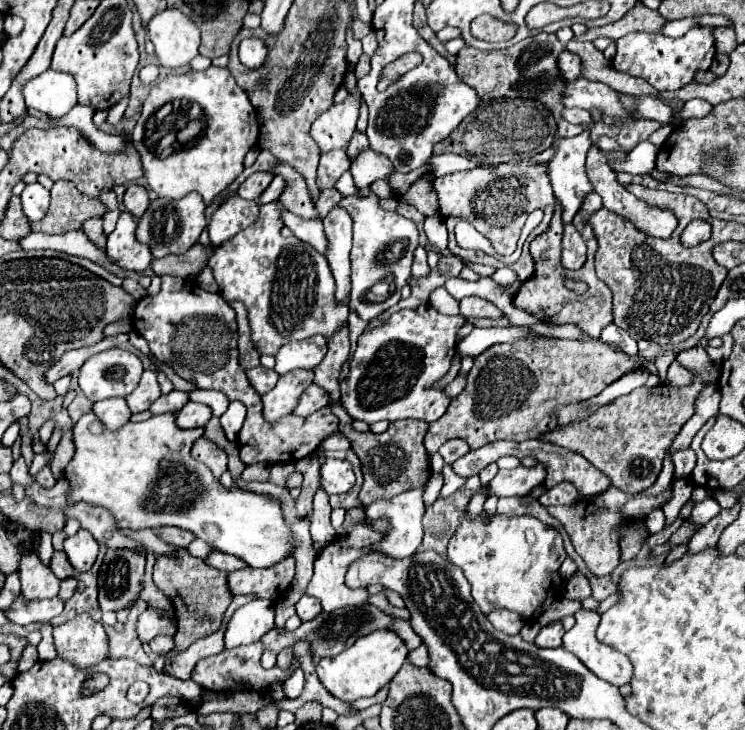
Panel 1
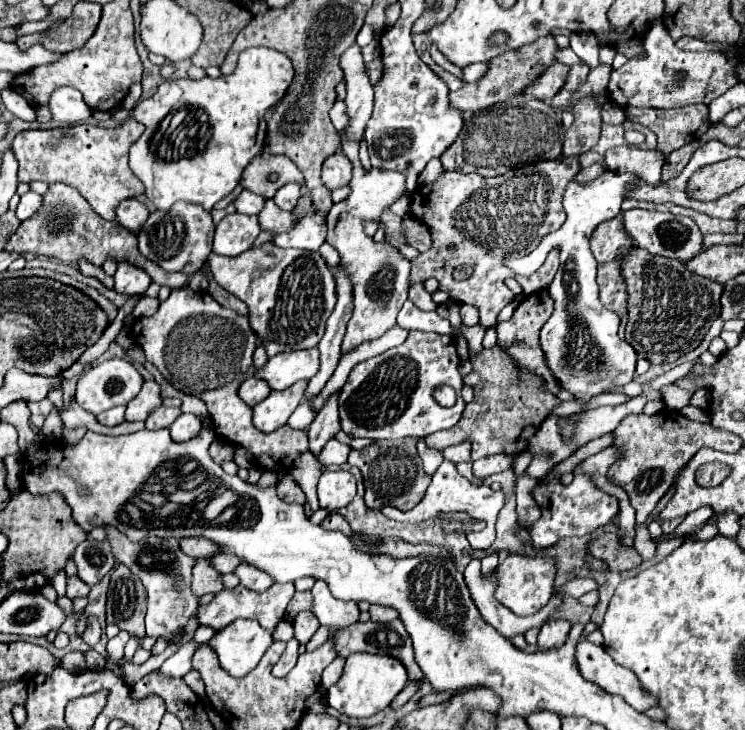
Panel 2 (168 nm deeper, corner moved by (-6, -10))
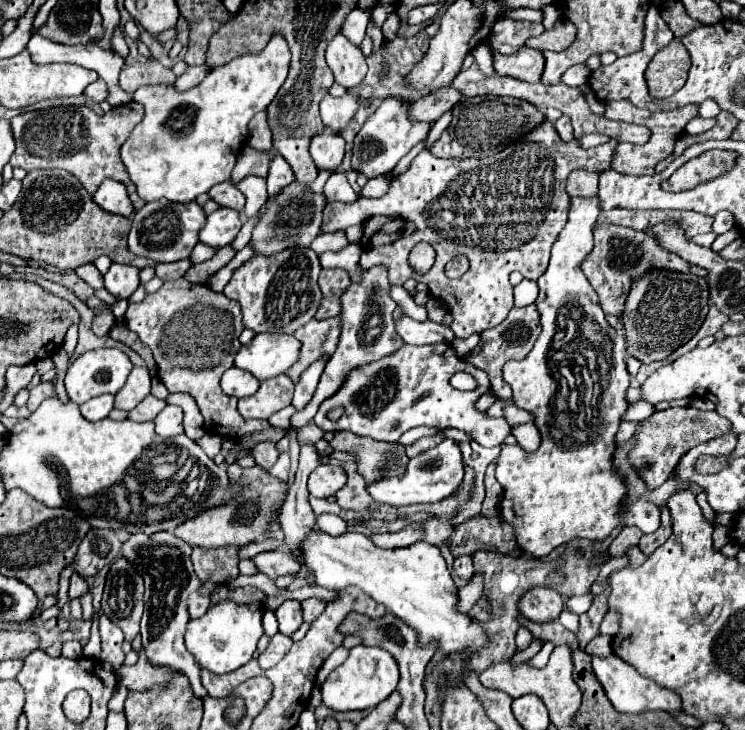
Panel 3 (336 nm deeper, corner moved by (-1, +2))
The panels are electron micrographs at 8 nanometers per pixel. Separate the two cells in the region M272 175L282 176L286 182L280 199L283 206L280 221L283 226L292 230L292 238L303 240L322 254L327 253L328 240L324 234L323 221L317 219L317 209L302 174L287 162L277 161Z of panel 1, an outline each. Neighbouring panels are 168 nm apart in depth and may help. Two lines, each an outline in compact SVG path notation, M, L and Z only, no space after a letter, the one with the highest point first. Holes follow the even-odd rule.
M277 161L272 175L282 176L286 182L284 194L280 199L283 209L289 210L301 218L317 219L317 209L300 172L289 166L287 162Z
M286 209L281 211L280 221L283 226L288 227L290 231L292 230L292 238L303 240L322 254L327 253L328 240L324 234L323 221L301 218Z

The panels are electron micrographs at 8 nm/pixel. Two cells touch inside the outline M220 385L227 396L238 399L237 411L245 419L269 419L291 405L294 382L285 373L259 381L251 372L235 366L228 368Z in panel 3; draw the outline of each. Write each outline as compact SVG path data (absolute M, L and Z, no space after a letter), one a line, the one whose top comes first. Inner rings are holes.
M231 366L221 377L220 385L227 396L240 399L253 396L259 390L261 381L251 372Z
M283 373L261 381L253 396L238 399L237 411L245 419L269 419L291 405L293 393L294 382Z

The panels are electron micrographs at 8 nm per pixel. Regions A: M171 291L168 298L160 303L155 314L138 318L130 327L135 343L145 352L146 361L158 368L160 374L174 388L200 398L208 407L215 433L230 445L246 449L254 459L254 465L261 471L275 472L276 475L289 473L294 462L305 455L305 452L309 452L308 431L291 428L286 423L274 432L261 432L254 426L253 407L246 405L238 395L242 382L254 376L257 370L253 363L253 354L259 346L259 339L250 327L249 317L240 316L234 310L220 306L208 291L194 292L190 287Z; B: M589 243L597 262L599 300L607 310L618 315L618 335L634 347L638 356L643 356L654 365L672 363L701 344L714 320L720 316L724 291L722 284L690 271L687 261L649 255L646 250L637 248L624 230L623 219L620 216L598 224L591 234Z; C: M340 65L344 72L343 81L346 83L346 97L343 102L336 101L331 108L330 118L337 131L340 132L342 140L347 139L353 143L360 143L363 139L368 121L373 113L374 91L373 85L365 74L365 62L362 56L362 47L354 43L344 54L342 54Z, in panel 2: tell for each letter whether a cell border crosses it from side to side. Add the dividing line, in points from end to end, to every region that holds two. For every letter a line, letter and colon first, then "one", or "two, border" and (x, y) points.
A: one
B: two, border (633, 245), (620, 258), (619, 273), (626, 292), (627, 322), (624, 329), (624, 337)
C: two, border (343, 101), (348, 120), (346, 125), (339, 131)

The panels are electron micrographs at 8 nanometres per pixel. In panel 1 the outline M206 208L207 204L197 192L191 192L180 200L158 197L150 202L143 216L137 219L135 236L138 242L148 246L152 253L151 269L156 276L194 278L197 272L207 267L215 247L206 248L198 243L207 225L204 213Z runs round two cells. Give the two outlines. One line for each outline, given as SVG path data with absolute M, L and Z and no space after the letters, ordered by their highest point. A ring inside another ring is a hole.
M191 192L180 200L158 197L150 202L143 216L137 219L135 236L138 242L148 246L153 259L164 258L168 254L184 255L198 243L202 231L206 228L206 208L207 204L197 192Z
M196 243L184 255L168 254L164 258L152 259L151 269L156 276L171 275L180 278L194 278L194 275L207 267L208 259L215 247L204 247Z

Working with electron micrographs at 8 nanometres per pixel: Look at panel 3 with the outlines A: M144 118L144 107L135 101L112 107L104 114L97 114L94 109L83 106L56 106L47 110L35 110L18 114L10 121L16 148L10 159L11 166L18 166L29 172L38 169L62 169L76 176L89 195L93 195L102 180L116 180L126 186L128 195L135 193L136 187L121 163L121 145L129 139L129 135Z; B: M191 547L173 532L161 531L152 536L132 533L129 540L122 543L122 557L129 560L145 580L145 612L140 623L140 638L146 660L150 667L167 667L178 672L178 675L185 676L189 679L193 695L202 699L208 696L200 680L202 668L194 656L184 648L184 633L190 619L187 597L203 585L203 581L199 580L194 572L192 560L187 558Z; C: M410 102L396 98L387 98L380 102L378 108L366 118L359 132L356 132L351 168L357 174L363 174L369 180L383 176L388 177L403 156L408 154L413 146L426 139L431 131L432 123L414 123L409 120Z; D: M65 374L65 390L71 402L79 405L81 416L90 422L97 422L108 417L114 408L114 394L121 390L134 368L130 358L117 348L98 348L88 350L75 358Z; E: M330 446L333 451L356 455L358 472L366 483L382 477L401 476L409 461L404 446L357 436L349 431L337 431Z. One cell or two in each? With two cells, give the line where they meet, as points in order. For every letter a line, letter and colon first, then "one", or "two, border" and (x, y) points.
A: one
B: one
C: one
D: two, border (113, 395), (102, 393), (79, 405)
E: one

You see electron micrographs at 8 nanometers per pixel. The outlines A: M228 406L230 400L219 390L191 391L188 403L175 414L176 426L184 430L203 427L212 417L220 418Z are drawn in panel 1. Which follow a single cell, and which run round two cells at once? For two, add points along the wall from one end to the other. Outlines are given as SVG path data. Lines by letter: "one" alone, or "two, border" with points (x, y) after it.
A: two, border (189, 401), (204, 403), (211, 410), (213, 416)

